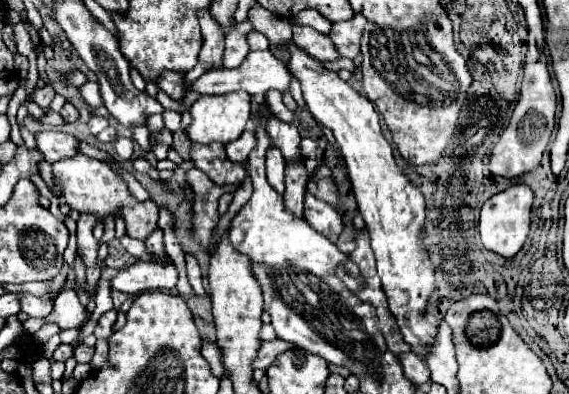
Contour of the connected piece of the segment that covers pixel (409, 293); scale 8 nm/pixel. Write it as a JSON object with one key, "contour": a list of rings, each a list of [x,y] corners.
{"contour":[[[295,45],[289,47],[289,53],[291,59],[287,69],[299,79],[309,111],[319,123],[333,131],[341,155],[347,161],[359,213],[365,219],[371,247],[375,251],[377,271],[387,295],[389,311],[393,313],[403,341],[411,347],[411,351],[419,357],[427,357],[429,347],[435,341],[437,327],[425,325],[429,297],[435,289],[435,269],[421,239],[421,229],[425,223],[423,193],[397,167],[393,149],[381,133],[379,115],[373,109],[373,103],[365,95],[359,95],[343,79],[339,79],[337,73],[323,69],[313,57],[305,55]]]}

